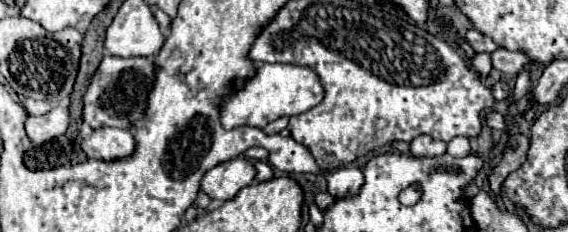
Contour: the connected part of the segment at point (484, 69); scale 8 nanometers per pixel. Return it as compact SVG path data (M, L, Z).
M464 40L462 44L462 50L466 52L466 56L470 58L470 62L472 62L472 66L474 66L474 70L478 70L478 74L482 74L482 78L486 78L488 76L488 72L492 70L492 60L490 60L490 54L488 52L474 52L472 50L472 46Z

